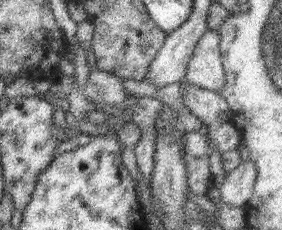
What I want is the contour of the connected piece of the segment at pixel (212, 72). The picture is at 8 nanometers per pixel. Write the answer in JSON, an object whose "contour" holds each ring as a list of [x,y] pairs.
{"contour":[[[207,29],[189,59],[185,83],[219,93],[226,78],[220,57],[220,34]]]}

